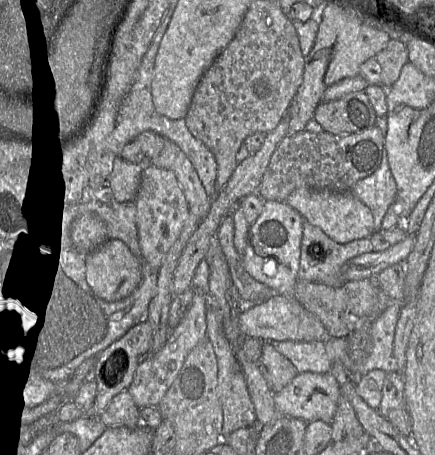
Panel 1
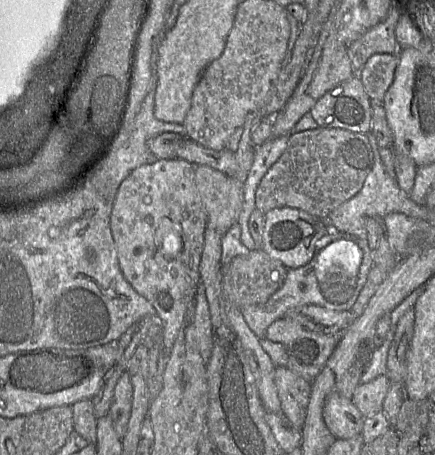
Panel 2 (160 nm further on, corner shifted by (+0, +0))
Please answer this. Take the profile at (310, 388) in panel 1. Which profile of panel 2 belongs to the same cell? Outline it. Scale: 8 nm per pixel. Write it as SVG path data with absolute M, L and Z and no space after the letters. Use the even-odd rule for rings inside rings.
M337 393L326 398L323 419L335 438L348 439L360 435L364 418L351 399Z

